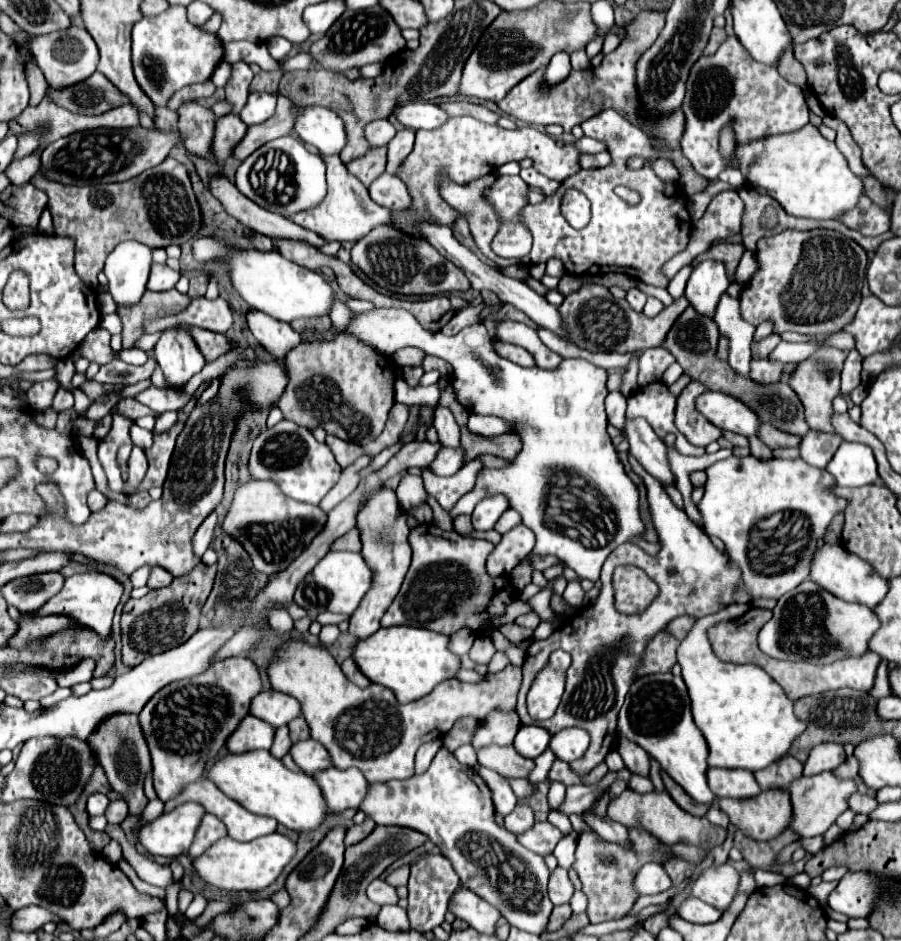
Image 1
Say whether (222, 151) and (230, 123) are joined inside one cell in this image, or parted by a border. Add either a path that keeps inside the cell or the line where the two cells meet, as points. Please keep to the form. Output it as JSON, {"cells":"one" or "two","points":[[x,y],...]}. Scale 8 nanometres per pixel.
{"cells":"one","points":[[220,143]]}

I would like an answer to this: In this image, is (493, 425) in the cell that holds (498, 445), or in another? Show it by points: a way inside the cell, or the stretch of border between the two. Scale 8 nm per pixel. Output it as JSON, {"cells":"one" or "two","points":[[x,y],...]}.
{"cells":"two","points":[[467,426],[469,427],[469,430],[471,430],[471,432],[486,437],[498,436],[512,431]]}

